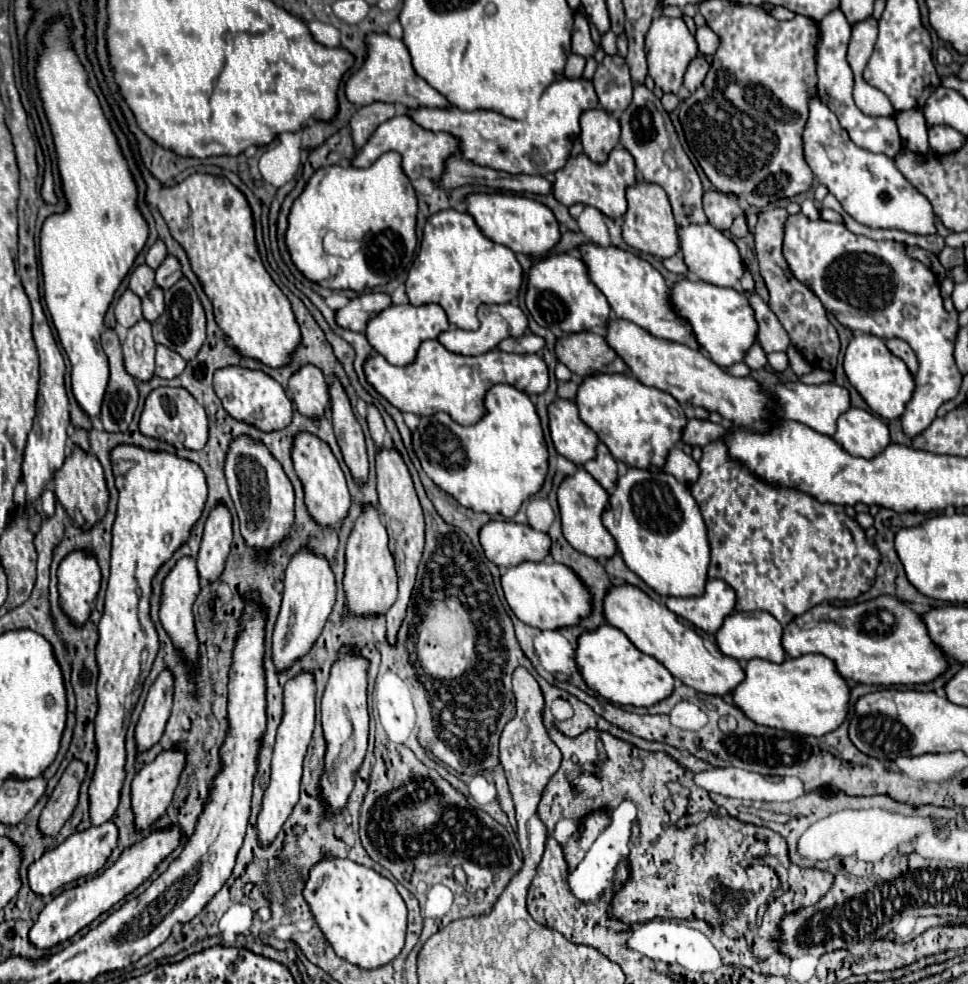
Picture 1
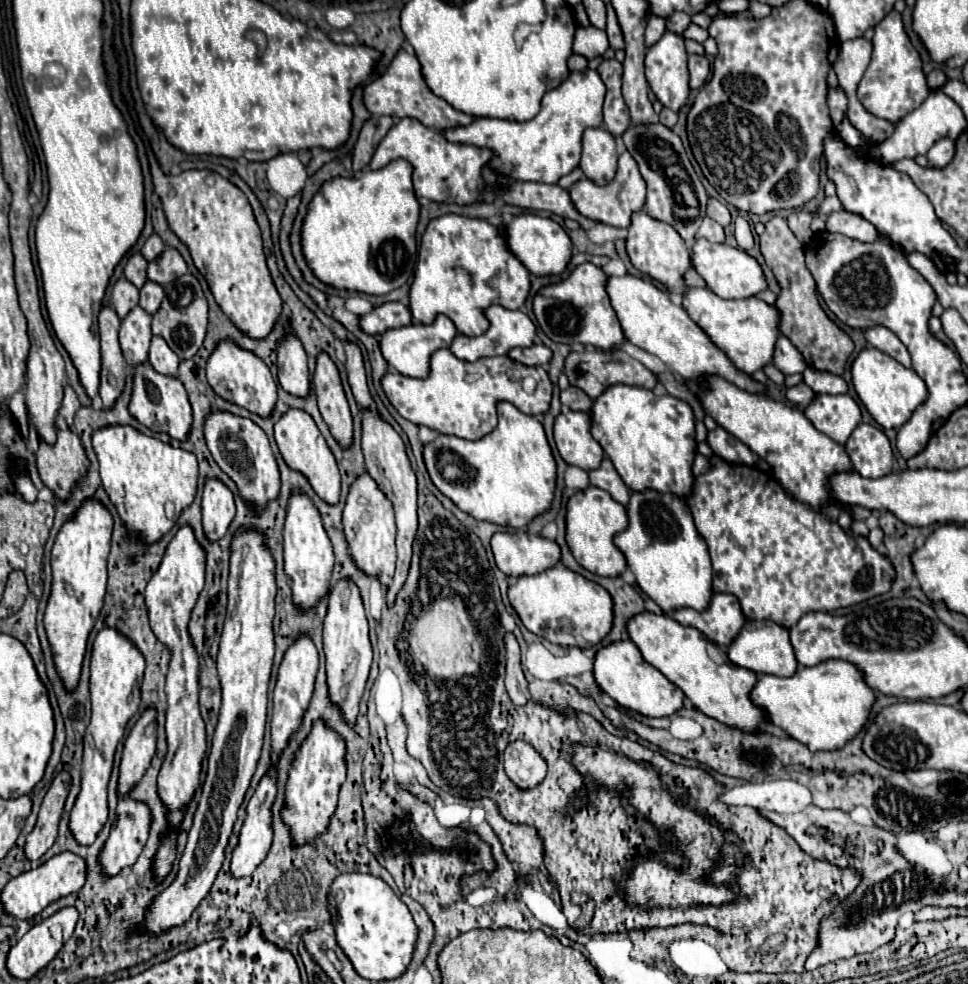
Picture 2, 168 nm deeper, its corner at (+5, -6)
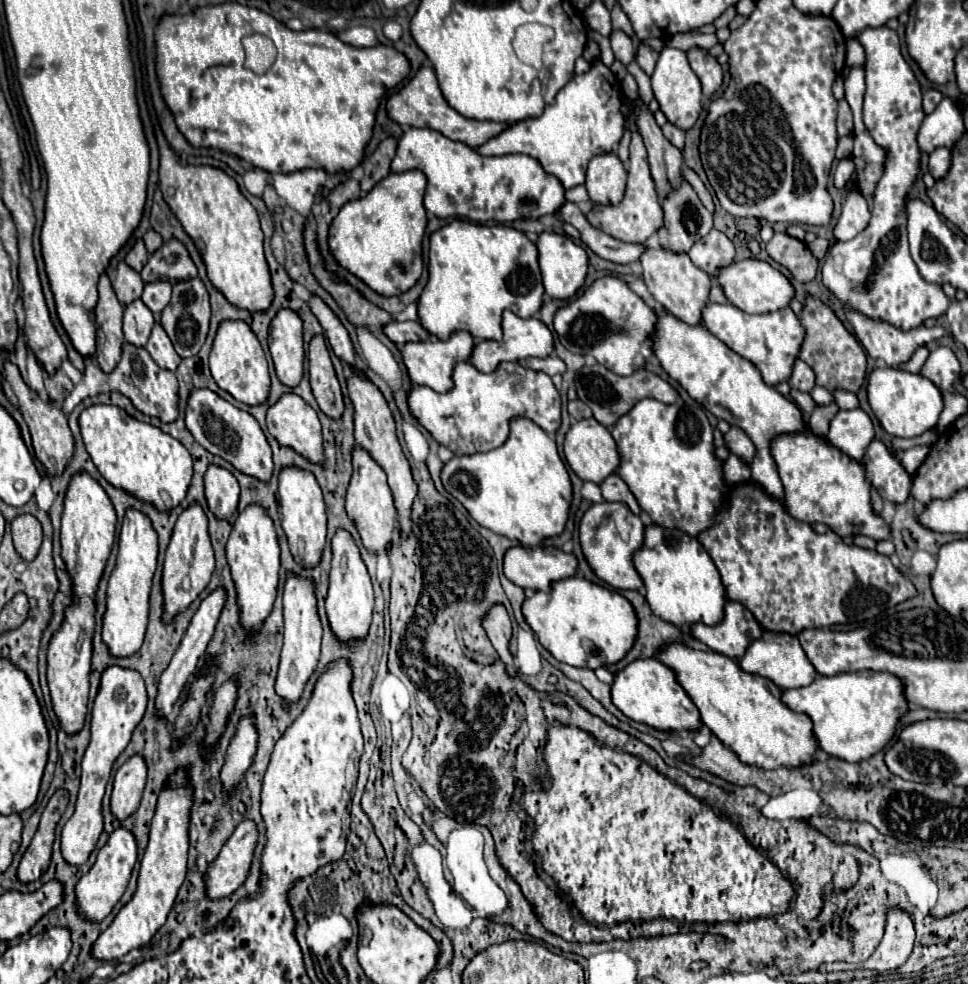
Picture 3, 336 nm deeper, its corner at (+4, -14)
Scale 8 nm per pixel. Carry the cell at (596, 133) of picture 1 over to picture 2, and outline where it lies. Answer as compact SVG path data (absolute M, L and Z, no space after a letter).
M586 128L582 136L580 168L586 178L596 184L606 184L616 172L616 140L606 128Z

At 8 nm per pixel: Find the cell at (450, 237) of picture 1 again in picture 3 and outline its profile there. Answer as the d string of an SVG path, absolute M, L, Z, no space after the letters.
M453 220L431 234L429 250L429 282L419 298L419 322L439 340L447 340L453 332L467 330L475 340L501 340L503 310L509 308L519 318L531 318L543 304L543 282L539 270L537 246L519 230L509 226L481 226L465 220Z

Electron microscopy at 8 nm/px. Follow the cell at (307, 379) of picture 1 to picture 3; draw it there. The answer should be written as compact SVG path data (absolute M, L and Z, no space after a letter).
M281 308L269 326L269 350L277 376L283 384L295 386L303 376L303 330L301 318L289 308Z

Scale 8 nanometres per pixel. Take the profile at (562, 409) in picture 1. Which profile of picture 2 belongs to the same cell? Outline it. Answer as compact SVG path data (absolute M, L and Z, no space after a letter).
M564 408L554 420L554 442L566 464L582 470L594 470L604 458L602 446L590 434L590 418L586 412Z

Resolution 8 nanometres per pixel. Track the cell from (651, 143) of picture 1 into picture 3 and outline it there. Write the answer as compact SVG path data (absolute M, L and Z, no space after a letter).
M683 180L683 188L679 188L679 192L675 192L675 196L671 196L671 200L661 200L661 206L665 212L665 224L657 232L657 236L659 236L661 248L665 248L669 252L675 252L675 254L689 252L689 248L701 238L701 234L707 234L713 226L709 210L701 204L699 196L695 196L695 190L685 180Z

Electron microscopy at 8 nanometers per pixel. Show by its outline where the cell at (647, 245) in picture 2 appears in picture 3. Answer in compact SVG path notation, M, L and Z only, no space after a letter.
M647 248L647 252L641 256L643 266L643 280L651 292L651 296L661 302L667 312L671 312L675 318L689 326L701 324L701 310L709 302L709 290L711 290L711 278L707 272L691 264L687 254L673 254L667 250L653 250Z

